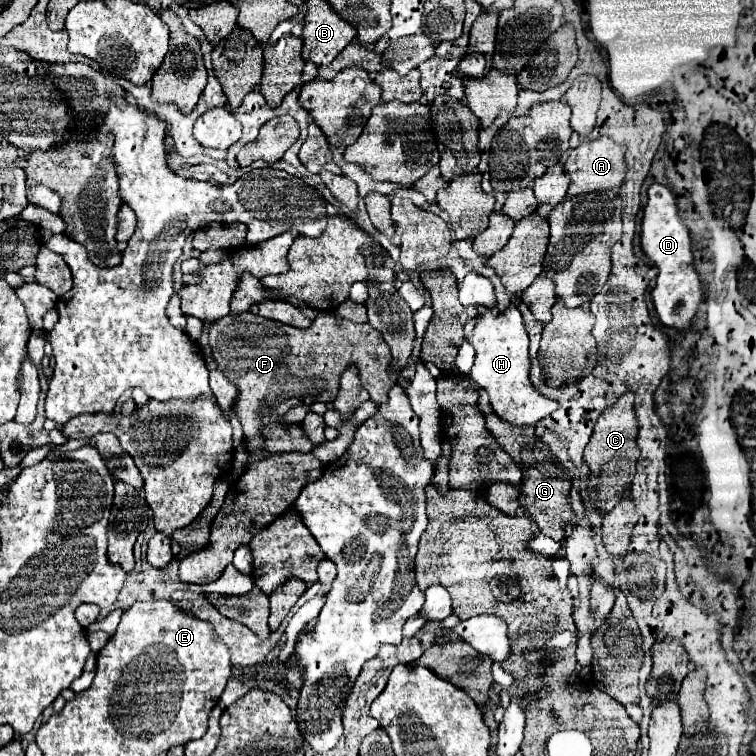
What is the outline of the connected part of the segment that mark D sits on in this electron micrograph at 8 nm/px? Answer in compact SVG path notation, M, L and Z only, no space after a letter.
M652 185L648 189L648 203L642 215L640 245L644 255L652 259L654 265L658 267L656 287L652 289L652 301L660 323L666 327L674 327L678 331L690 329L704 293L702 293L700 277L692 267L692 249L690 249L688 229L678 215L676 197L668 187Z

